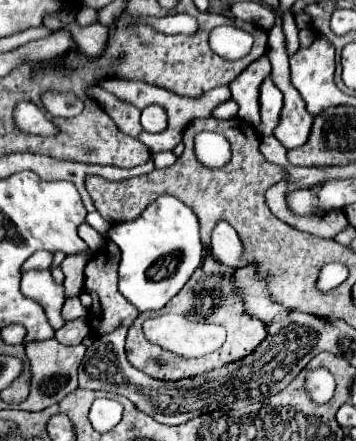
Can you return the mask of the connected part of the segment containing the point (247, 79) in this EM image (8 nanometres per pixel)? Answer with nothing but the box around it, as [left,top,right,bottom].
[231,56,271,126]

